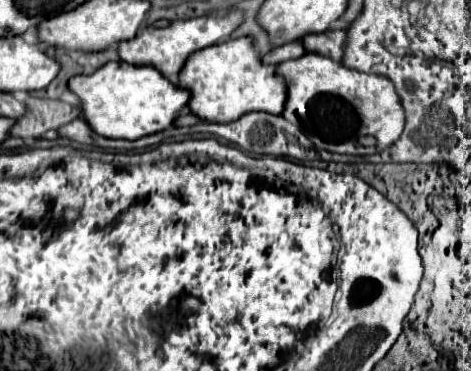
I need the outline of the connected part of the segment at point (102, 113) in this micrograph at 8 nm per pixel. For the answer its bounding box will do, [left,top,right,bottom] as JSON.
[69,61,191,139]

